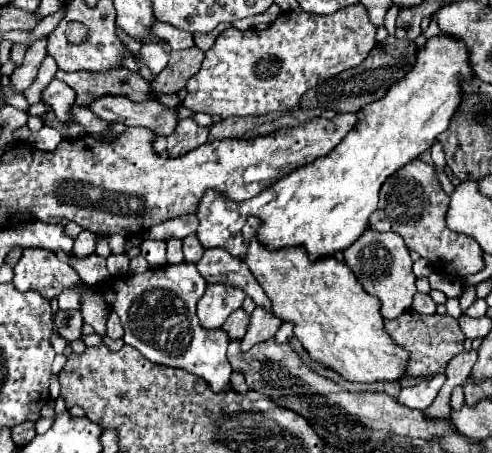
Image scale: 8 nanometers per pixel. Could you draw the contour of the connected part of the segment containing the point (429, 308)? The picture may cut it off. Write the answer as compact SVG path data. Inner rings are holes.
M417 292L414 295L412 310L420 314L431 315L436 313L436 303L429 294Z

